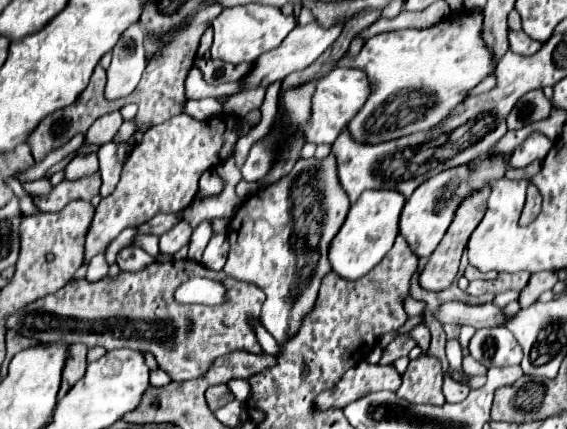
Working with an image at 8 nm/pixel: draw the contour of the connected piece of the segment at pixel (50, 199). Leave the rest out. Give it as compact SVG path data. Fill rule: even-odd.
M99 174L85 176L81 180L63 180L61 184L57 184L53 188L51 194L41 196L39 200L35 200L35 204L43 212L59 212L73 200L91 202L91 198L95 194L99 194L99 186L101 186L101 176Z

